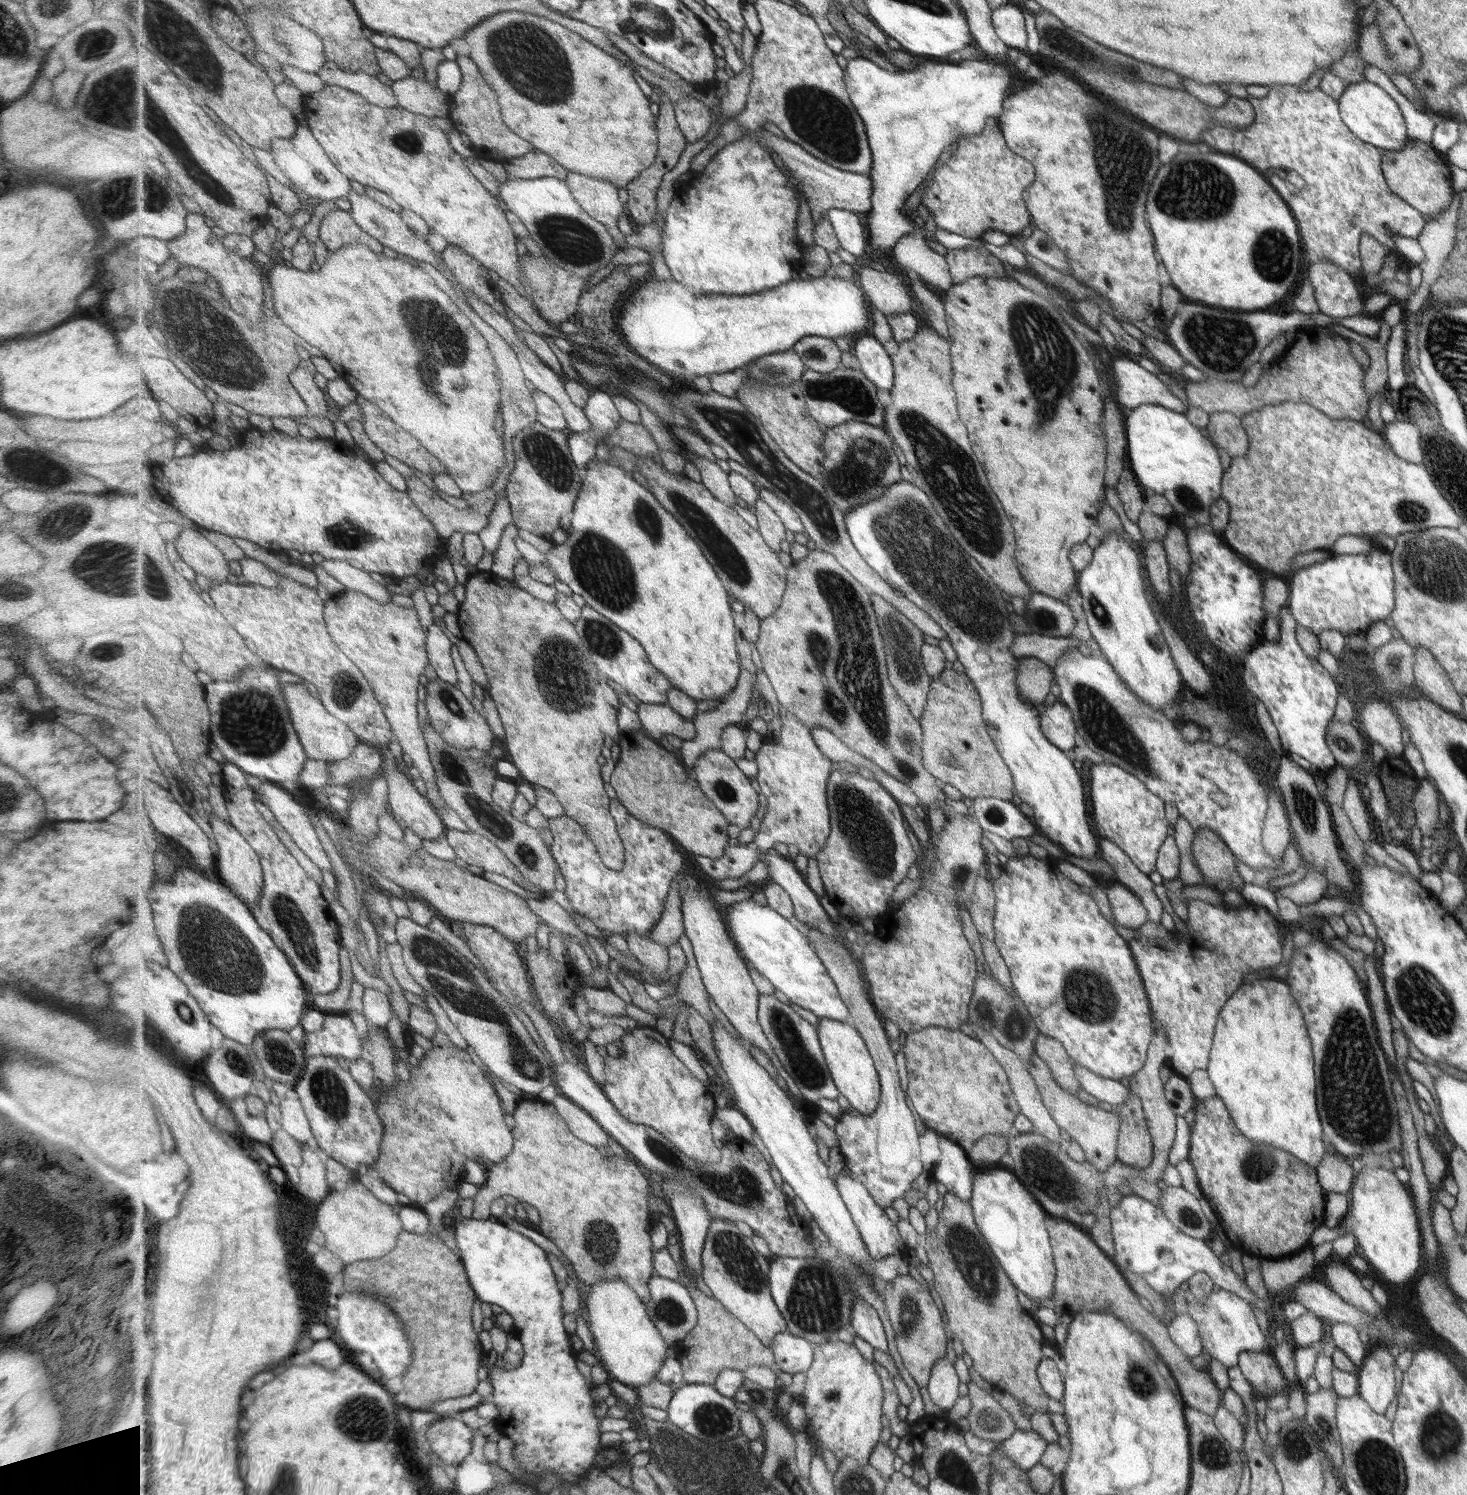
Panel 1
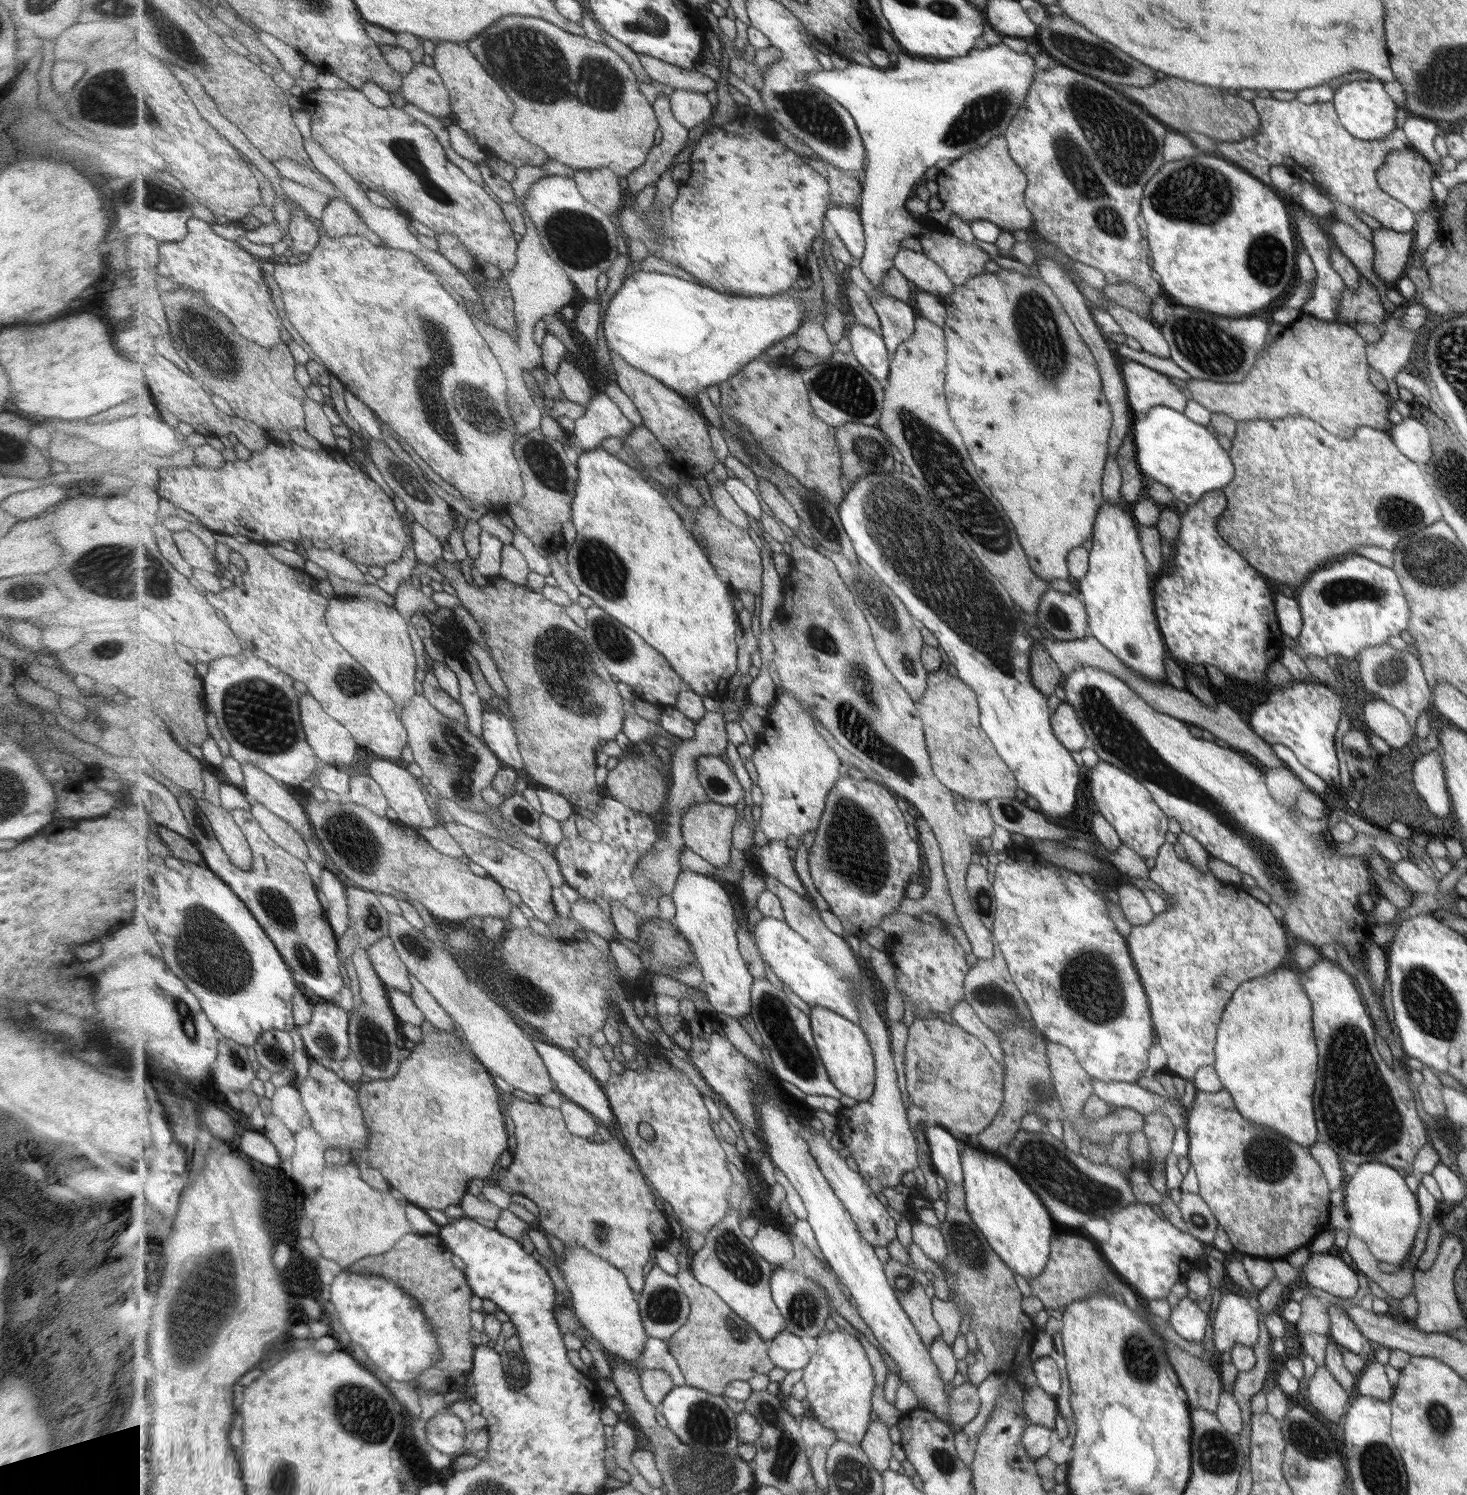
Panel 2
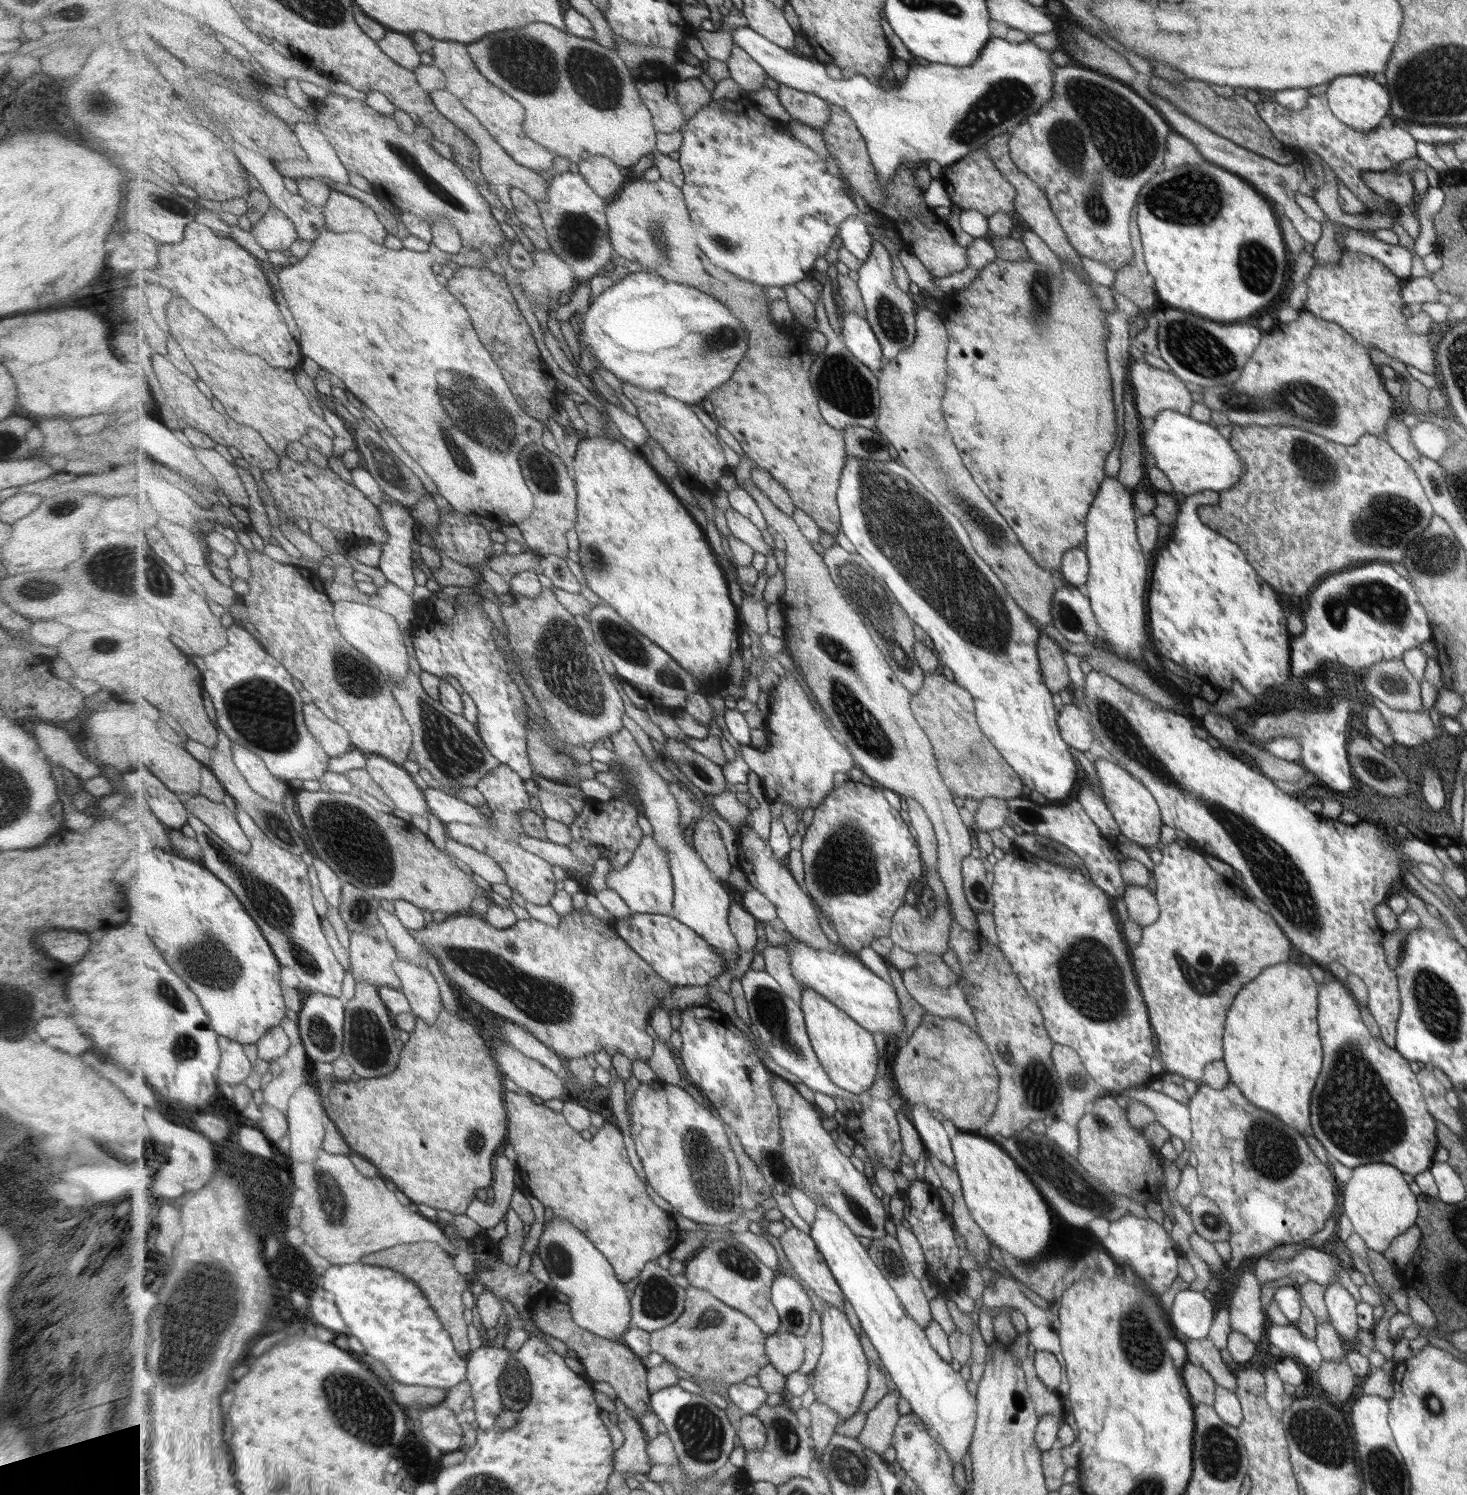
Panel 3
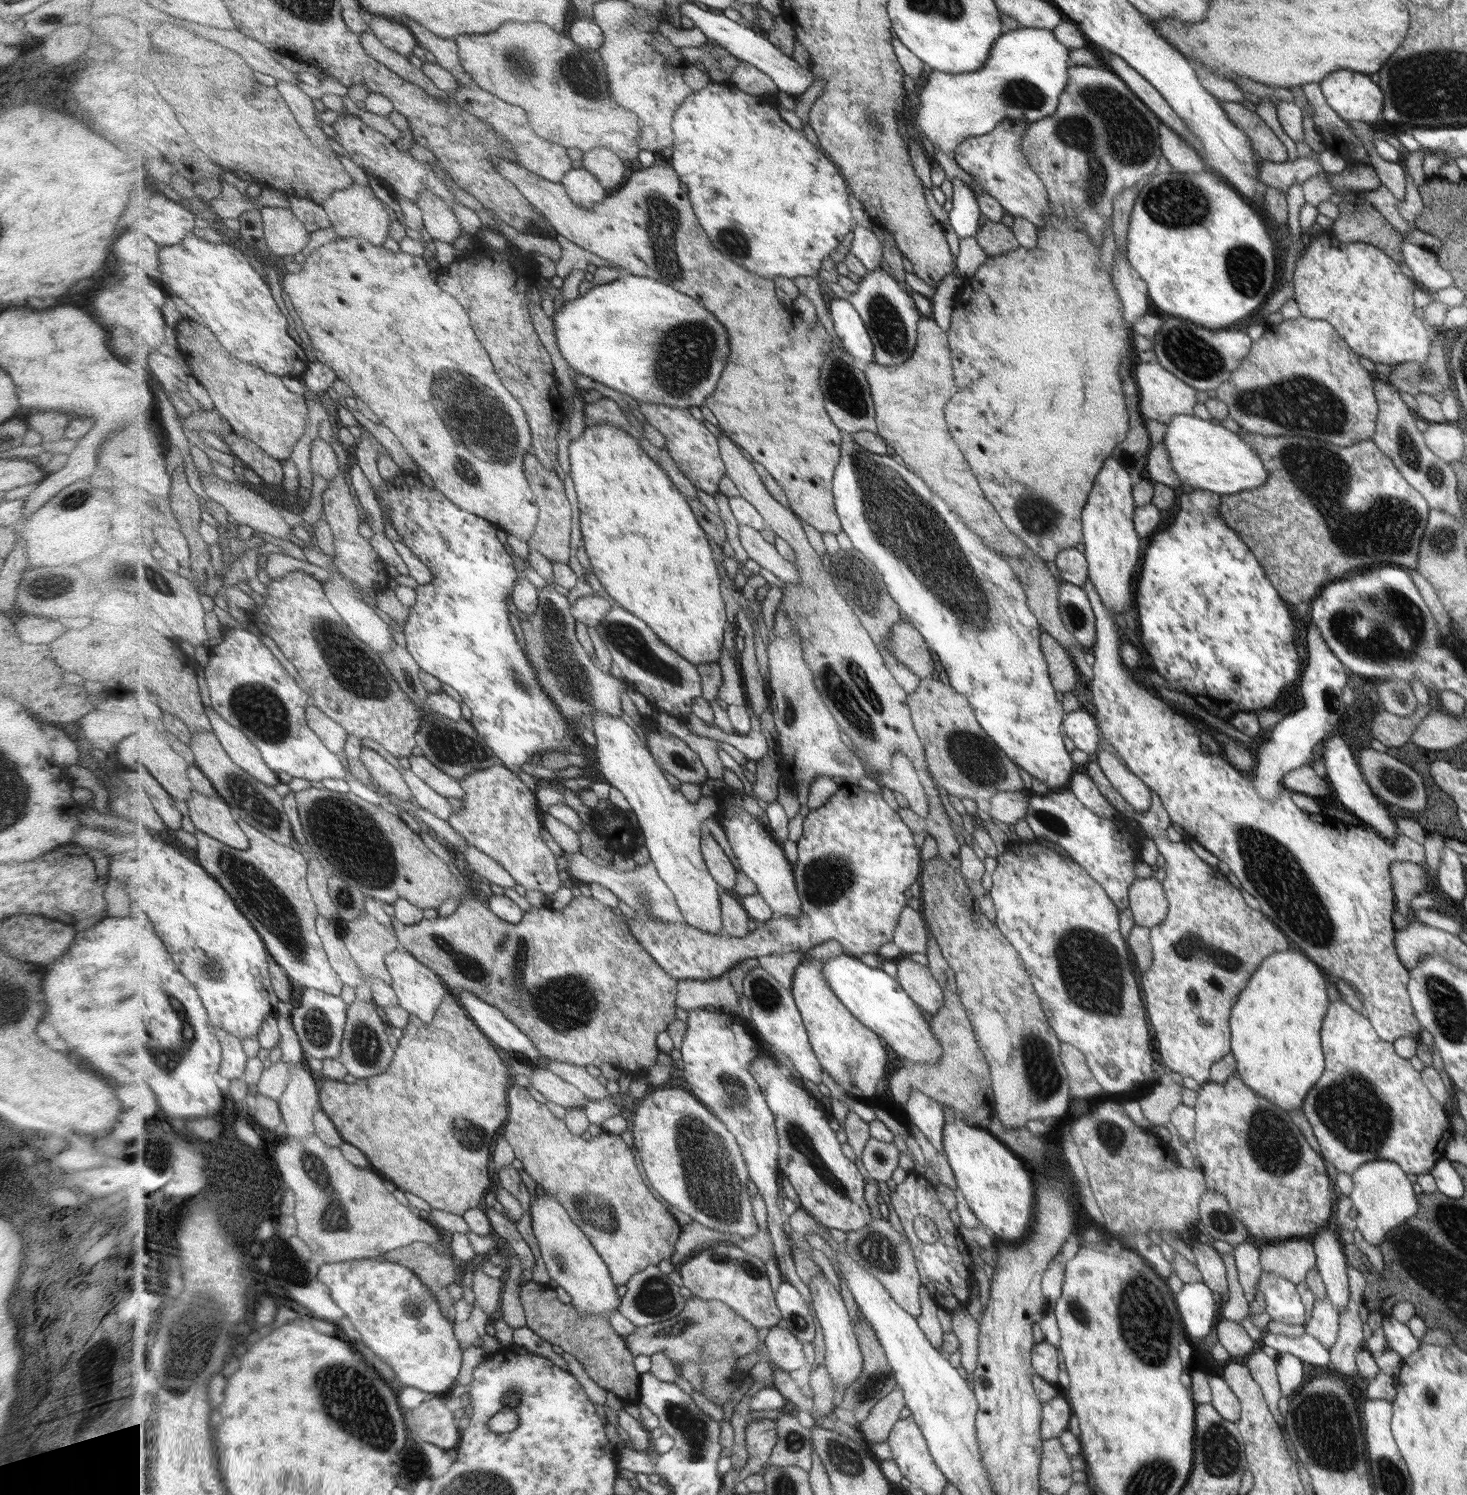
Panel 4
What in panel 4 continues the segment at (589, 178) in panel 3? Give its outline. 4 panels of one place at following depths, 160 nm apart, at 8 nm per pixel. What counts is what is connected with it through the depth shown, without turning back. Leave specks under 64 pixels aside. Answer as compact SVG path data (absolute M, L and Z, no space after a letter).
M597 147L590 150L584 153L582 162L583 167L591 171L607 190L619 186L625 180L625 162L610 148Z

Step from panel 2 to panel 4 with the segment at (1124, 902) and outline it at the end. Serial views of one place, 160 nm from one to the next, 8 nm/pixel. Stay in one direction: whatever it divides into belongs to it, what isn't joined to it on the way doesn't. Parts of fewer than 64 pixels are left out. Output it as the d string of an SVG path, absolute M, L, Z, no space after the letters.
M1154 877L1139 878L1129 889L1129 906L1135 924L1150 929L1167 915L1167 902L1161 883Z

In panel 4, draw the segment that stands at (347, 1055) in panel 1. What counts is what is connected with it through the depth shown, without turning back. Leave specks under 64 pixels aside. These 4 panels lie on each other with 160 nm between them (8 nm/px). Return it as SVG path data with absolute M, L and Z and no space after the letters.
M311 989L302 992L298 1006L292 1010L292 1026L298 1035L304 1055L323 1060L324 1058L338 1059L342 1053L342 1044L348 1021L348 1009L343 998Z

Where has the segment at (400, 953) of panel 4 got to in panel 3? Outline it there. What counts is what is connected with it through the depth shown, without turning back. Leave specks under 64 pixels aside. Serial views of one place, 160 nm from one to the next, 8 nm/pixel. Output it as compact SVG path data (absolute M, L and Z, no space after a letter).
M401 958L394 962L394 969L402 980L401 990L411 1004L411 1009L417 1018L435 1024L439 1014L443 1012L441 990L435 976L427 967L422 968L417 963Z

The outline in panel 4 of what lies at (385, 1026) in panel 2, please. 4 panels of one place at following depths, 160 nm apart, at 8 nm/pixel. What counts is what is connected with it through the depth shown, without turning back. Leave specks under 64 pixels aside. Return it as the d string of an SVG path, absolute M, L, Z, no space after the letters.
M356 999L348 1009L348 1021L339 1060L355 1078L371 1078L384 1073L390 1067L395 1056L395 1042L391 1036L385 1034L385 1025L387 1021L374 1001L364 1002Z

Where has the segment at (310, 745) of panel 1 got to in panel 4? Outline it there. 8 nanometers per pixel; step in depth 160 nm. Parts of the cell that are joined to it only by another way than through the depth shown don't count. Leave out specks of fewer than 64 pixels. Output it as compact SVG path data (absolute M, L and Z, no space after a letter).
M313 703L307 707L307 718L310 727L320 736L322 741L335 754L342 755L348 741L347 729L344 729L338 722L335 722L335 719L325 714Z

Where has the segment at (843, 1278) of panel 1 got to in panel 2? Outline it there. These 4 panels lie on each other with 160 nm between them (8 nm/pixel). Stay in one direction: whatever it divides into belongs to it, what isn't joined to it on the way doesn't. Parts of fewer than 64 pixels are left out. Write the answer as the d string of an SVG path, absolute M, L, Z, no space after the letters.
M795 1265L779 1266L774 1269L772 1276L772 1295L775 1304L779 1307L782 1315L786 1320L786 1330L793 1334L803 1336L811 1336L818 1338L821 1333L826 1333L825 1320L829 1318L830 1298L827 1291L811 1280L806 1273Z

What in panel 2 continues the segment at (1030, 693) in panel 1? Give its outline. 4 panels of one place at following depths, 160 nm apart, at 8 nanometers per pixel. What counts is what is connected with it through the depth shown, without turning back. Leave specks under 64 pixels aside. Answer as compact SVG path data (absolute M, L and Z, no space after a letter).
M1041 645L1031 650L1031 674L1035 674L1035 688L1044 695L1051 695L1061 682L1061 672L1054 659Z

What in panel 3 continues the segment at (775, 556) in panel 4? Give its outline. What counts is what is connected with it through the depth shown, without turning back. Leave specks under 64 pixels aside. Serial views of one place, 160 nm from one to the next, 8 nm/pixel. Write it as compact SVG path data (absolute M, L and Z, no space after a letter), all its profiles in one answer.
M732 505L725 511L725 517L731 534L737 539L747 543L755 552L764 556L769 552L773 553L773 548L763 540L761 530L749 518L732 508Z

